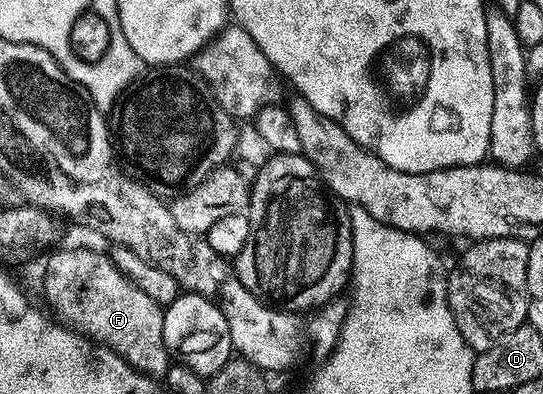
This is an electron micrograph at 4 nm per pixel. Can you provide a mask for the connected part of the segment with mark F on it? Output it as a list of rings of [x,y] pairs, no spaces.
[[[61,248],[45,257],[46,273],[42,276],[42,288],[50,303],[49,311],[74,331],[112,349],[136,371],[155,378],[165,377],[172,357],[164,342],[163,305],[152,302],[152,298],[148,298],[140,286],[133,284],[110,261],[105,251]]]

